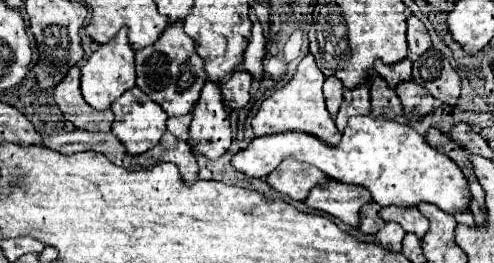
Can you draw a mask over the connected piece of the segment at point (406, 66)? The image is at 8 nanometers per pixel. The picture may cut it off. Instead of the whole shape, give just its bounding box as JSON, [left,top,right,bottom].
[374,58,412,88]

